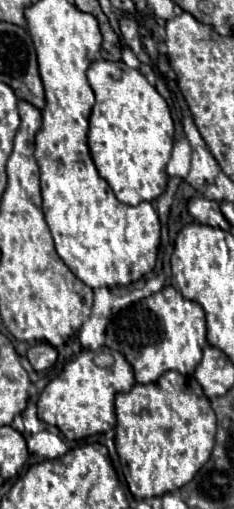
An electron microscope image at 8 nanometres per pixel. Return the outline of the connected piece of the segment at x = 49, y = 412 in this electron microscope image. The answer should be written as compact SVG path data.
M84 350L74 362L56 376L40 394L38 400L38 418L50 426L56 426L66 440L80 440L92 434L104 434L116 426L114 398L118 392L128 392L134 386L132 366L120 352L112 352L114 366L98 368L94 364L96 352Z

